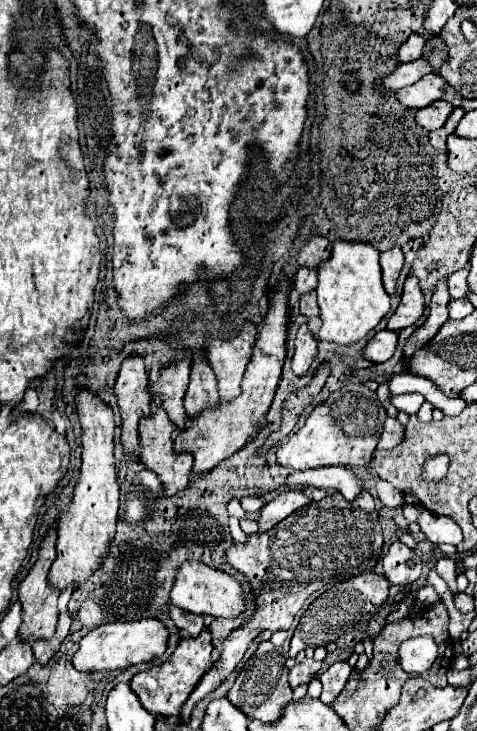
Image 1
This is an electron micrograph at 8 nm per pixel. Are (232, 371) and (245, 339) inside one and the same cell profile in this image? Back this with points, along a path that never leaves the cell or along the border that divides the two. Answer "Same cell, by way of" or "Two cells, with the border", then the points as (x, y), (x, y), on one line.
Same cell, by way of (239, 355)

